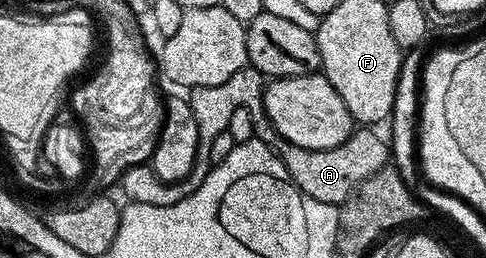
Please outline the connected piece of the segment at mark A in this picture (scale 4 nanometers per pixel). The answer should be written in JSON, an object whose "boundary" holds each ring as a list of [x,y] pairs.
{"boundary":[[[246,68],[235,72],[231,80],[223,80],[223,84],[214,86],[194,86],[188,91],[187,101],[191,112],[195,112],[195,124],[199,124],[199,148],[198,159],[208,159],[211,152],[211,144],[219,132],[230,129],[229,121],[236,110],[246,106],[253,113],[257,121],[256,137],[273,147],[279,155],[281,163],[287,168],[290,179],[307,196],[311,196],[320,202],[326,202],[335,207],[340,207],[353,197],[361,183],[374,177],[391,162],[391,146],[383,137],[380,138],[373,128],[357,128],[351,137],[343,144],[326,150],[312,150],[311,148],[299,148],[295,144],[285,141],[279,136],[279,132],[273,126],[263,101],[263,76],[258,70]]]}

